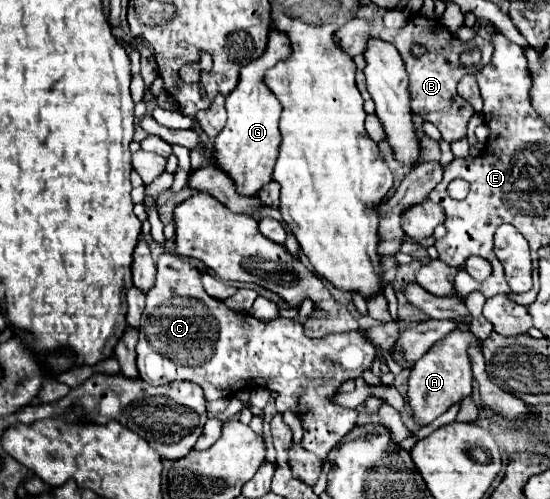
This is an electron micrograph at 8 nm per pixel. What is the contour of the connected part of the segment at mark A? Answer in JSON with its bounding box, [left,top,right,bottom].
[408,323,478,425]

